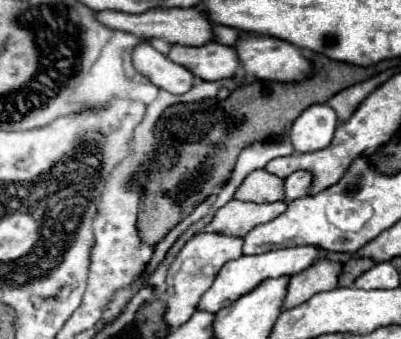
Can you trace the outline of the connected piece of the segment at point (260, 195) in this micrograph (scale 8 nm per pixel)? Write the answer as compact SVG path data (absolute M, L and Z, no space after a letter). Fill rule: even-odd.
M266 169L252 171L240 189L236 191L236 199L240 201L254 201L254 203L274 203L282 199L282 181L280 177L274 177L272 173L266 173Z

